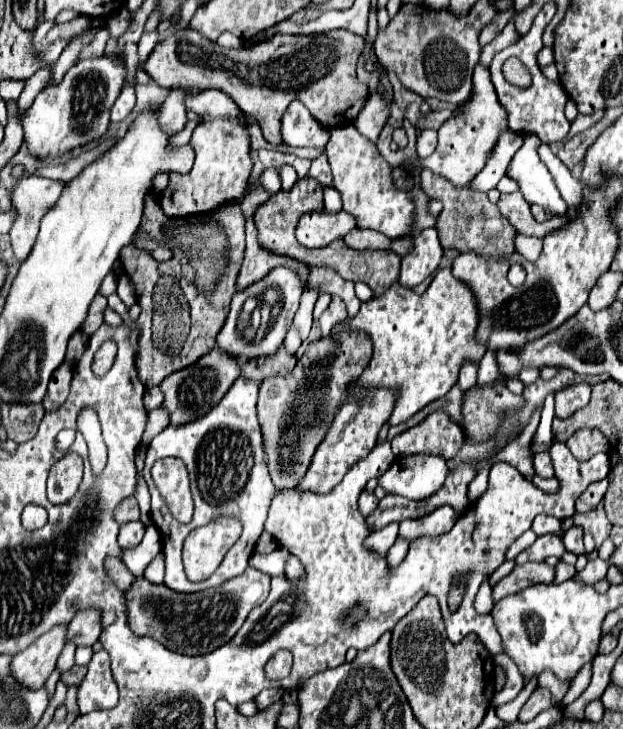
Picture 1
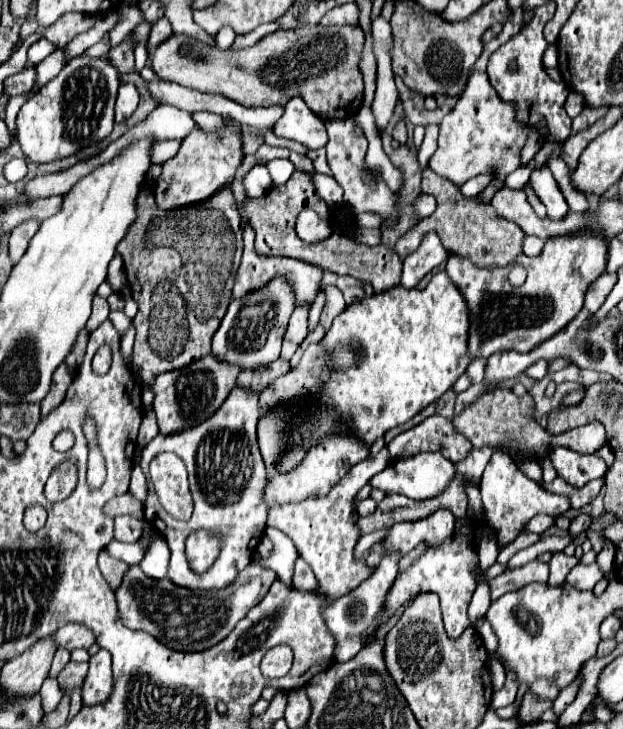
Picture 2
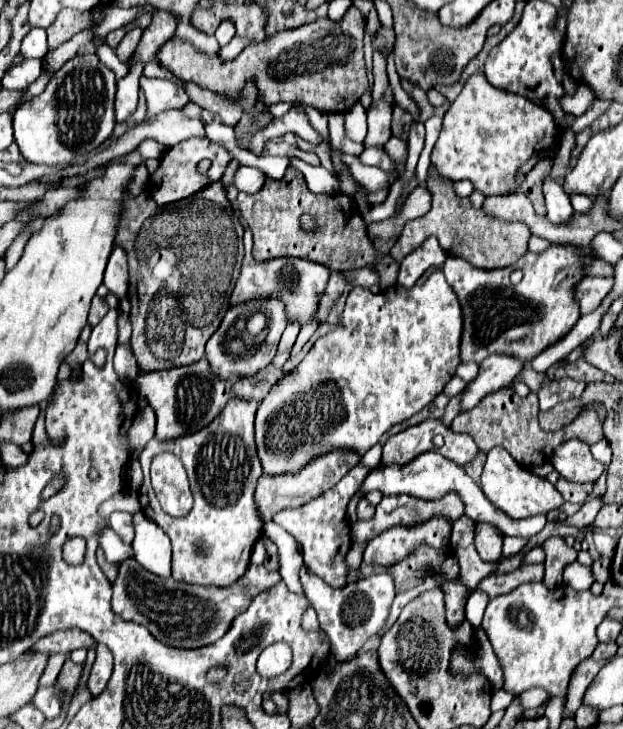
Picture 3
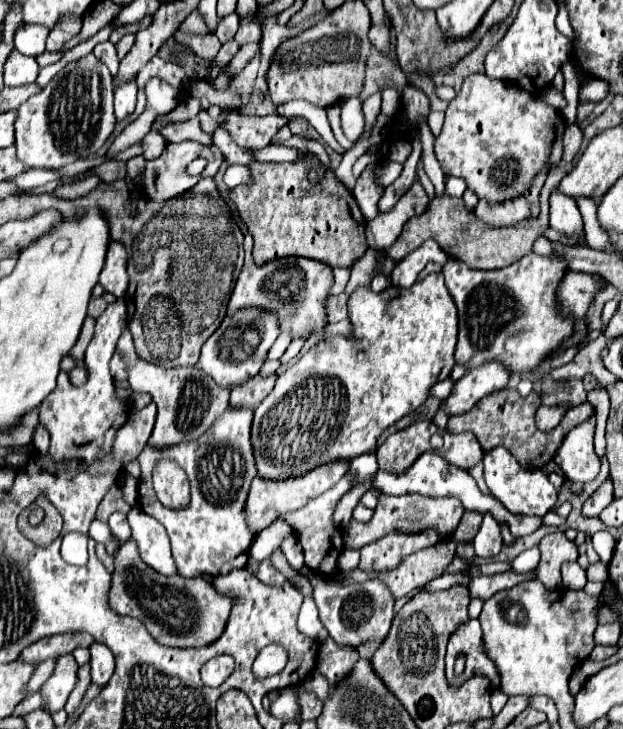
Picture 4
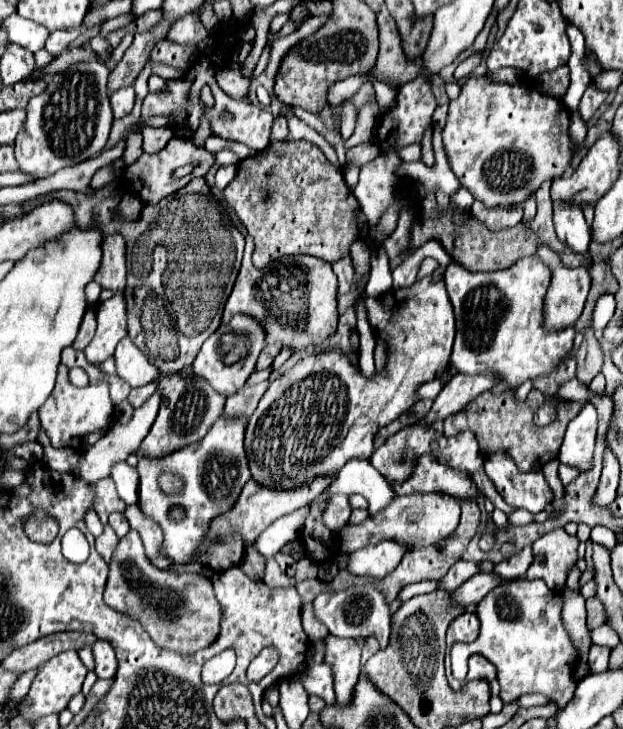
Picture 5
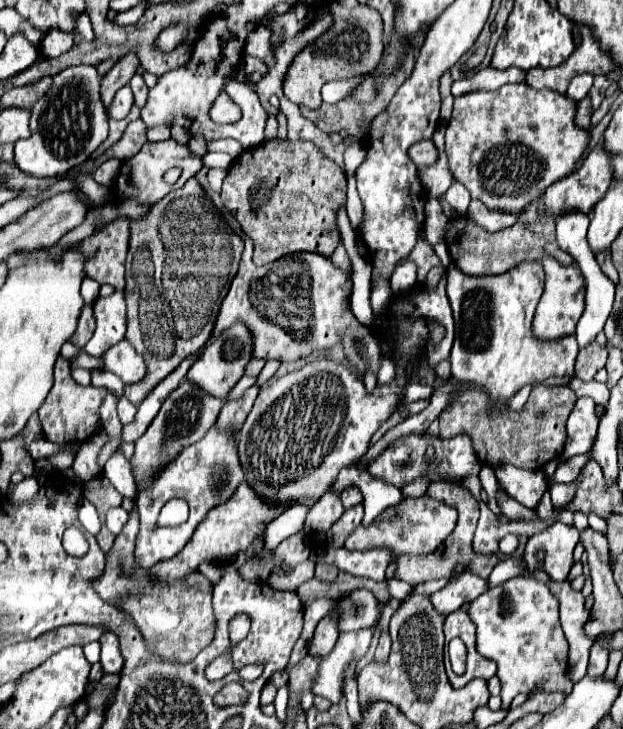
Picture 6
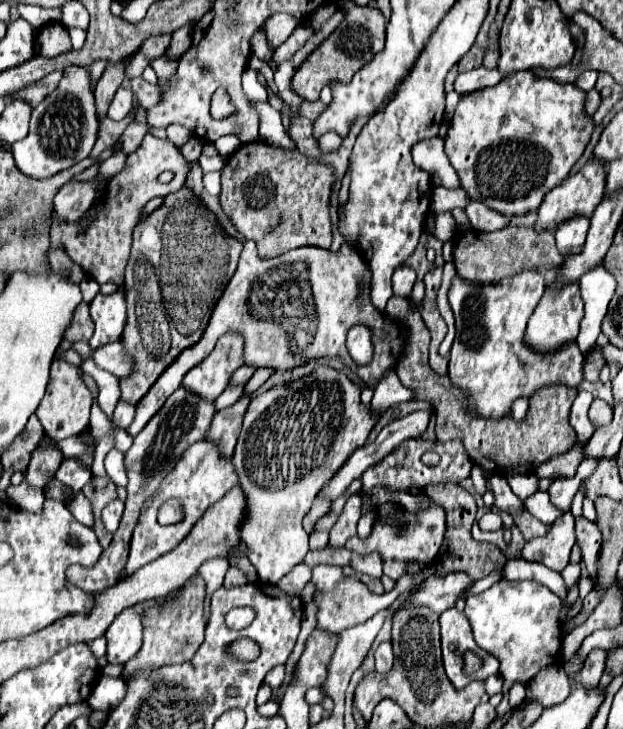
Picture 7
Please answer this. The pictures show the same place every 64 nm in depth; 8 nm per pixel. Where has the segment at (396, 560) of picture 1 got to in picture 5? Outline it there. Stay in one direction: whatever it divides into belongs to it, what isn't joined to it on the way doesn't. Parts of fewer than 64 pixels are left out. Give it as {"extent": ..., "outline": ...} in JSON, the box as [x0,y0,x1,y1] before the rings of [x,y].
{"extent":[314,584,390,650],"outline":[[[366,584],[366,586],[352,586],[352,588],[344,590],[344,592],[336,592],[336,594],[322,592],[316,598],[314,616],[322,624],[326,624],[326,628],[330,630],[332,636],[338,636],[338,638],[376,636],[380,644],[380,650],[384,650],[388,646],[388,638],[390,638],[390,610],[388,610],[388,604],[386,604],[384,596],[370,584]]]}

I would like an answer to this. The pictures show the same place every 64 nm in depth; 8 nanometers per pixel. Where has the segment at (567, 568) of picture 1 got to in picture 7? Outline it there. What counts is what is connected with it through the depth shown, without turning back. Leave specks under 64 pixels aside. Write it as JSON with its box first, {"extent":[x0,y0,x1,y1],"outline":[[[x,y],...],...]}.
{"extent":[521,512,574,572],"outline":[[[564,512],[558,520],[554,520],[552,530],[546,538],[533,538],[524,545],[521,557],[524,560],[542,562],[544,566],[560,572],[569,564],[570,552],[574,546],[572,520],[572,512]]]}

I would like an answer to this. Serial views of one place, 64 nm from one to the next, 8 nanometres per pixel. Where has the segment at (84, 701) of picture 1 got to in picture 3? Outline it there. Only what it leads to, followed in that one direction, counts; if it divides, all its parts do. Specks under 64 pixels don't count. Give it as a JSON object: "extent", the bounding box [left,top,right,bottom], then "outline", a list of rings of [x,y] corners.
{"extent":[88,646,114,696],"outline":[[[96,646],[96,660],[88,678],[88,690],[92,692],[92,696],[98,696],[106,688],[112,676],[112,664],[114,664],[112,652],[106,650],[104,646]]]}

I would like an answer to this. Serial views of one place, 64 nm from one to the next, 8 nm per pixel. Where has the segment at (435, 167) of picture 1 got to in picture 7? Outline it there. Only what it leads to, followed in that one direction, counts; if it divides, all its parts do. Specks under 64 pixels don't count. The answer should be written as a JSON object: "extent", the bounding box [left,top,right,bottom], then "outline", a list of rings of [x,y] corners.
{"extent":[444,70,594,216],"outline":[[[532,70],[514,72],[492,88],[466,94],[456,106],[444,140],[450,164],[458,172],[468,198],[482,202],[504,216],[522,216],[538,210],[542,198],[564,182],[570,168],[578,162],[586,144],[590,142],[594,120],[590,114],[586,114],[584,104],[586,92],[574,82],[562,84],[552,78],[540,78]]]}

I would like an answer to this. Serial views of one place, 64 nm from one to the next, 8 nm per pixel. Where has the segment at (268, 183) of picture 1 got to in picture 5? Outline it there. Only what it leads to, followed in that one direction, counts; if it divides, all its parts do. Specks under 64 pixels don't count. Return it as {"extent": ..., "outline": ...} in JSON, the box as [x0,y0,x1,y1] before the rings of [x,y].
{"extent":[214,166,236,190],"outline":[[[224,166],[224,168],[218,168],[214,180],[216,180],[216,188],[224,190],[226,184],[236,176],[236,166]]]}

